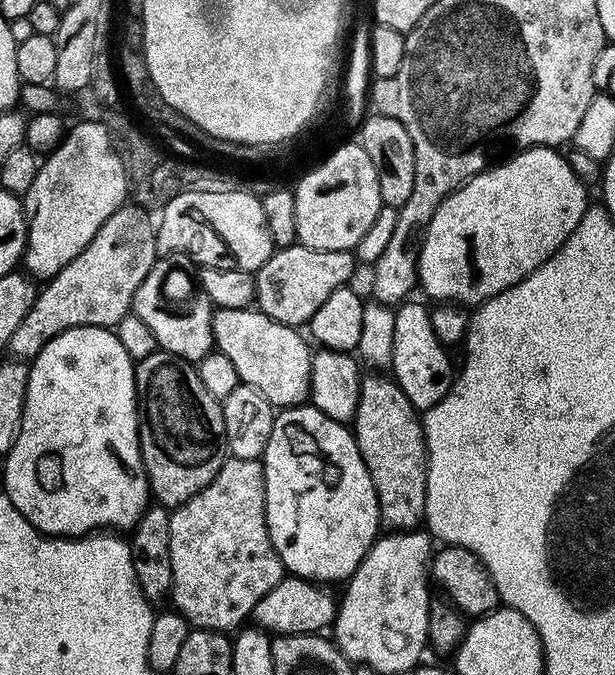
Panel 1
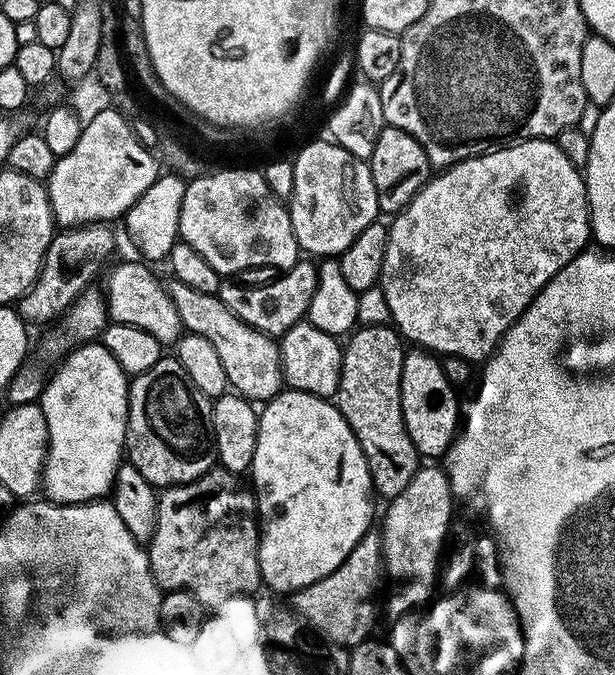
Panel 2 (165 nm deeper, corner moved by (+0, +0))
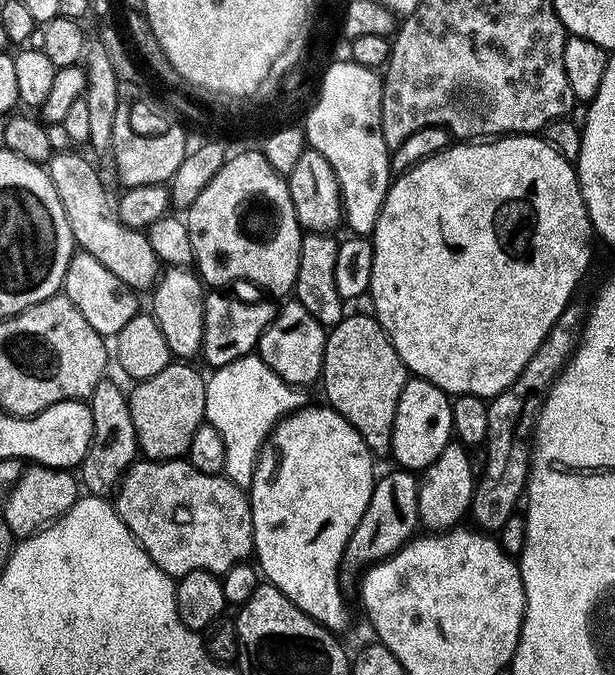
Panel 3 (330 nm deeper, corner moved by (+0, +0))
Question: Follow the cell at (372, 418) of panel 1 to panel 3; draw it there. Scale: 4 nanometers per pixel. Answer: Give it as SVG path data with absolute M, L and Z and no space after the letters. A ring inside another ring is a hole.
M348 314L343 320L331 325L324 341L324 355L328 357L328 387L322 390L322 396L332 403L329 405L335 411L352 423L354 430L360 432L360 437L366 442L371 452L387 453L392 446L392 427L398 398L402 394L404 383L410 378L402 358L394 350L392 339L377 322L375 315Z

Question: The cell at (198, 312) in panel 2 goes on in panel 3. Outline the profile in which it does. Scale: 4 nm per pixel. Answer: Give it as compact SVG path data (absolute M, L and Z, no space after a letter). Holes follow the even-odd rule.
M76 150L57 151L46 165L48 177L54 182L54 190L58 190L58 198L66 210L72 237L83 251L98 258L110 274L118 277L121 285L151 289L161 275L162 265L154 250L150 250L147 235L135 228L127 228L120 221L117 205L113 197L112 200L108 197L110 188L99 177L97 165L72 151Z

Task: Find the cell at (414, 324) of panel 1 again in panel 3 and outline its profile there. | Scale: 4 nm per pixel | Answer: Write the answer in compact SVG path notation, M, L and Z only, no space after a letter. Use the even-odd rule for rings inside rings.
M409 378L404 383L394 414L390 456L400 463L397 465L401 469L425 470L442 454L453 436L452 400L449 393L443 392L428 380Z

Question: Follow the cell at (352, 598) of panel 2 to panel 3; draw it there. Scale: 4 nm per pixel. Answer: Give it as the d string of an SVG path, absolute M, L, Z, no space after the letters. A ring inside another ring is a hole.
M395 470L377 479L372 485L370 502L366 506L366 514L358 522L354 534L344 547L342 572L345 577L361 575L362 570L375 566L389 556L395 555L405 544L417 535L416 528L421 527L419 514L420 480L412 470Z

